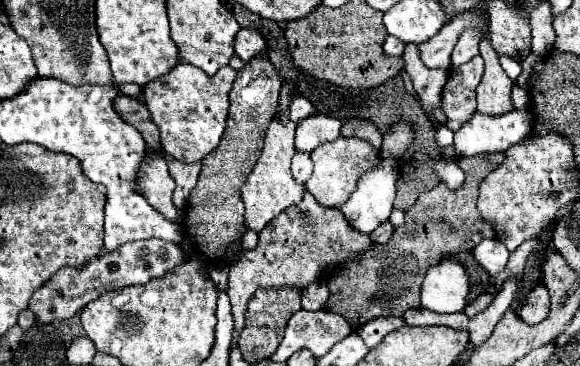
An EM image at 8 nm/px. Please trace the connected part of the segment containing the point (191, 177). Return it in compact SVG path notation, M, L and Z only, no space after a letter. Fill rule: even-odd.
M169 159L167 165L169 165L169 171L171 171L171 177L177 183L175 193L173 193L173 203L177 205L177 209L183 209L187 199L189 199L191 189L197 183L201 161L197 161L197 163L175 163L173 159Z

